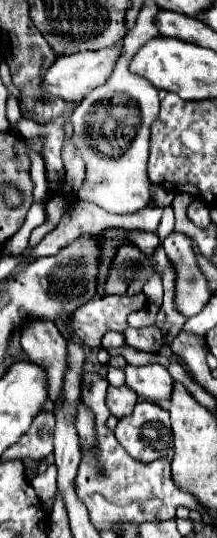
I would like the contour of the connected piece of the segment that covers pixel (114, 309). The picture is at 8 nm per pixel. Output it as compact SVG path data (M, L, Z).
M144 294L134 296L104 296L86 302L72 314L74 334L89 348L95 348L97 337L102 337L102 332L116 330L126 332L128 322L126 318L132 312L138 312L146 306Z

